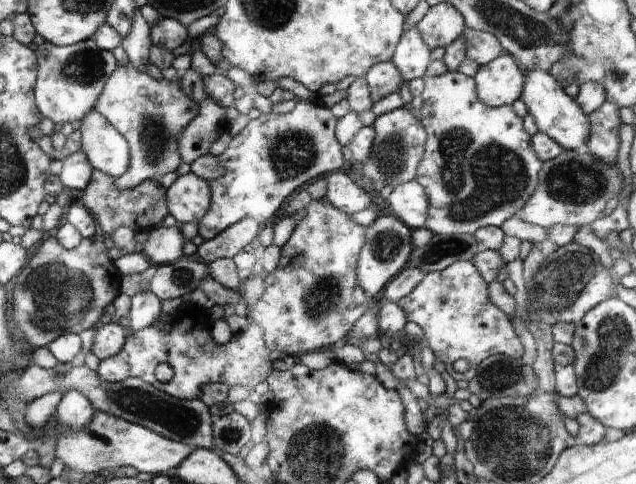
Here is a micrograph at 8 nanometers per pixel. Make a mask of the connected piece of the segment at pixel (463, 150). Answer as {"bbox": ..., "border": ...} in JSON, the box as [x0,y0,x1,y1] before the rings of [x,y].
{"bbox":[414,71,542,235],"border":[[[445,71],[439,76],[422,76],[425,80],[424,91],[422,92],[423,107],[420,110],[423,118],[423,126],[427,126],[426,130],[426,145],[427,145],[427,158],[423,158],[423,166],[419,167],[419,178],[414,178],[427,193],[427,198],[430,203],[430,210],[427,210],[426,228],[431,230],[432,235],[462,235],[474,234],[479,229],[487,226],[500,227],[505,220],[509,220],[513,214],[517,214],[523,206],[530,202],[531,196],[538,189],[539,173],[542,170],[542,159],[535,154],[534,148],[531,148],[531,136],[525,132],[523,128],[523,118],[517,116],[513,112],[511,105],[493,107],[487,106],[482,100],[478,98],[478,91],[474,77],[465,76],[465,74],[457,71]]]}

